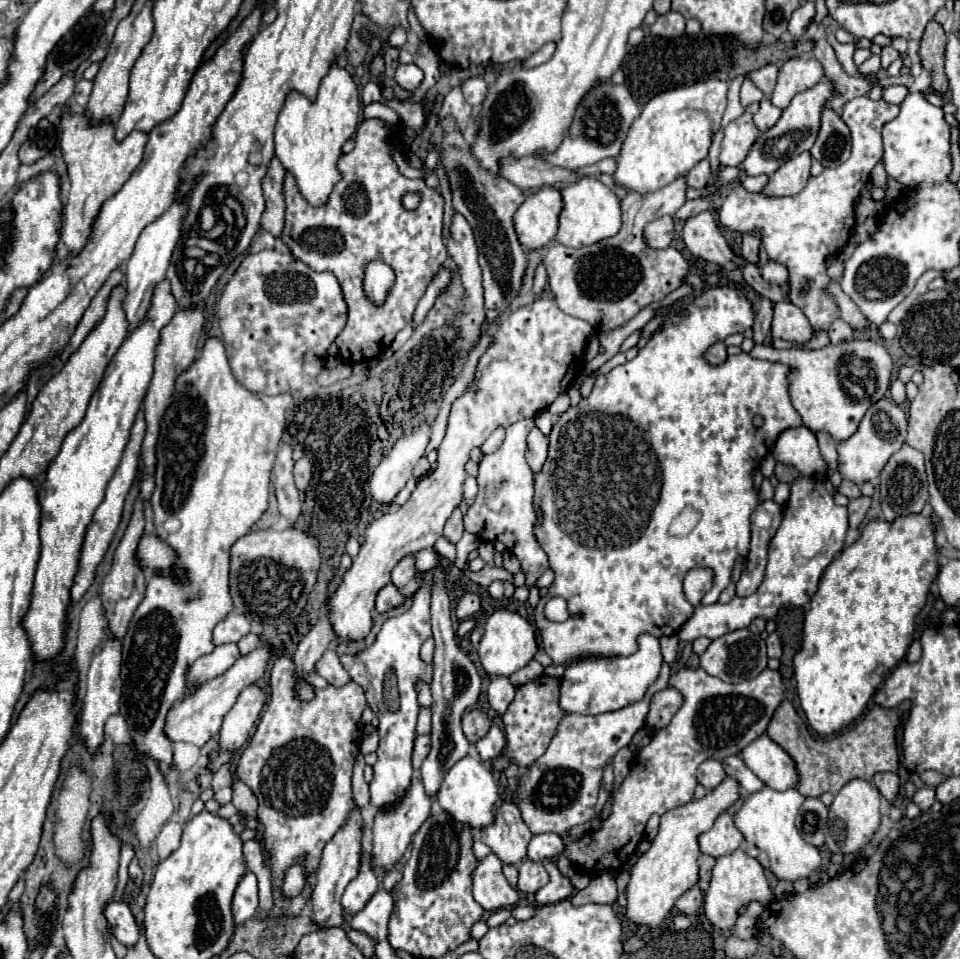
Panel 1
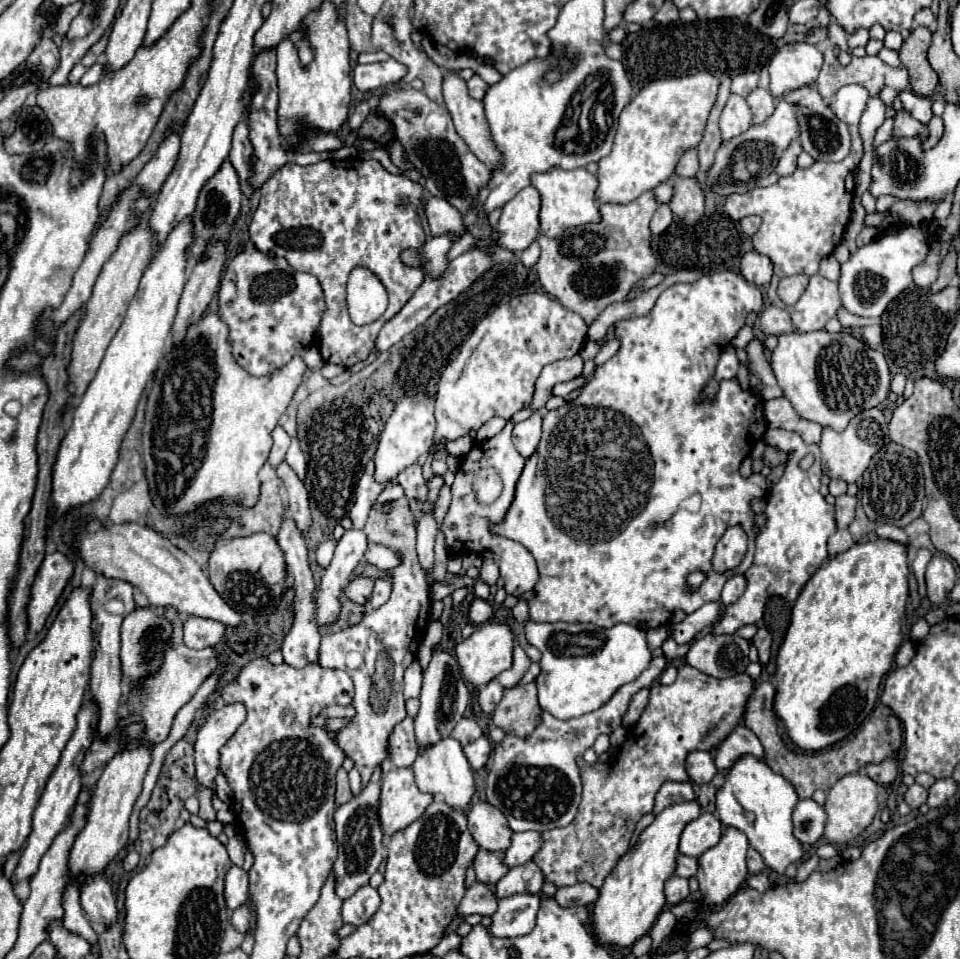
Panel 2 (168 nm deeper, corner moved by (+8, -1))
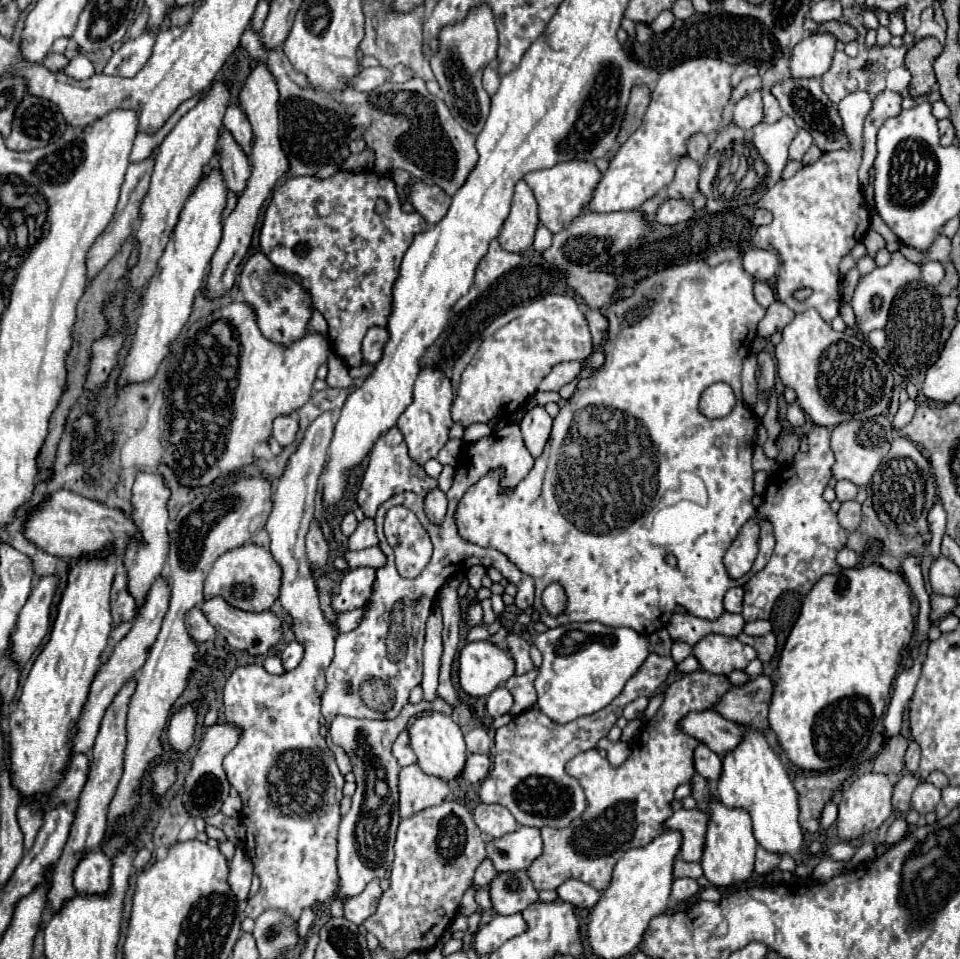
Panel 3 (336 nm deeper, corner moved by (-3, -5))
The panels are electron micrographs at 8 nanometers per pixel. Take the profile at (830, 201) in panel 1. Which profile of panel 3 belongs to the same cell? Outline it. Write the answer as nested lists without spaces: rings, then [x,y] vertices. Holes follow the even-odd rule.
[[[864,91],[844,97],[838,103],[838,115],[844,125],[844,135],[848,137],[848,149],[822,153],[816,163],[804,165],[794,177],[780,179],[756,203],[774,215],[770,225],[756,229],[752,243],[760,249],[772,249],[778,255],[778,299],[794,313],[814,307],[828,323],[838,315],[842,305],[838,265],[870,229],[868,209],[858,183],[858,167],[862,161],[862,125],[870,109],[872,97]],[[802,287],[808,287],[812,293],[804,301],[798,301],[794,291]]]

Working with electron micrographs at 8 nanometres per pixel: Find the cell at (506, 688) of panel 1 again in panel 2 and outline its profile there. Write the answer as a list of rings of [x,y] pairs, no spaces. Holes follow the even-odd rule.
[[[493,679],[493,681],[489,681],[487,685],[481,685],[479,687],[479,705],[481,705],[481,709],[485,711],[485,713],[493,713],[495,711],[495,707],[499,705],[499,701],[503,699],[503,693],[505,693],[505,689]]]

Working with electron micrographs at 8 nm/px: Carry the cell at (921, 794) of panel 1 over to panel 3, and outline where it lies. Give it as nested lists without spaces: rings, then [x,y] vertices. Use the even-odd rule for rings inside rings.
[[[922,781],[912,793],[912,809],[916,809],[920,815],[934,811],[938,801],[940,801],[940,789],[926,781]]]

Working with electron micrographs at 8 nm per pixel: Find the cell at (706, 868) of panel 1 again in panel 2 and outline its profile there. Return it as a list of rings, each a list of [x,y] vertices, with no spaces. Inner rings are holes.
[[[679,855],[675,875],[683,877],[683,879],[691,879],[691,877],[695,877],[695,873],[697,873],[697,859],[687,857],[687,855]]]

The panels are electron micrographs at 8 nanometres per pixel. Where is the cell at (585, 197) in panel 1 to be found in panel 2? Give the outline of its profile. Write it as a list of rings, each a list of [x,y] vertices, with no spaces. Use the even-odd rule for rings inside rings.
[[[551,169],[543,175],[533,175],[531,185],[541,193],[541,233],[547,237],[561,237],[565,229],[597,223],[601,221],[601,213],[597,207],[595,191],[597,191],[597,177],[591,175],[587,169]]]

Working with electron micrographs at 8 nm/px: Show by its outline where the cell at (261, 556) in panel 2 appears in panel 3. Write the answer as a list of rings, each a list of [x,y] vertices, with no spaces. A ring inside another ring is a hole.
[[[244,545],[238,549],[226,551],[212,567],[212,571],[206,577],[204,583],[204,599],[212,597],[222,597],[228,605],[242,609],[242,611],[252,611],[260,613],[270,609],[270,605],[278,599],[280,593],[280,577],[282,571],[278,563],[272,559],[272,553],[260,545]]]

